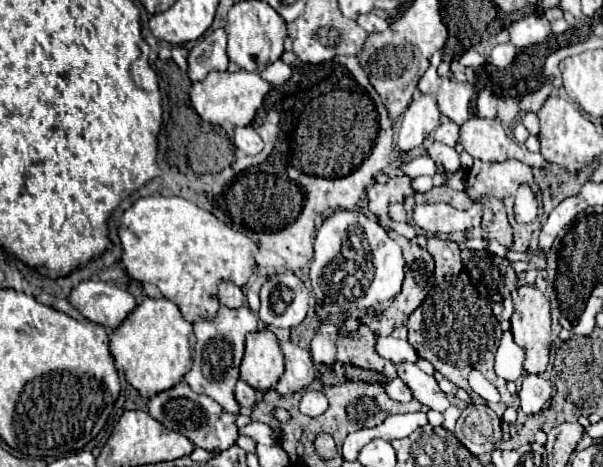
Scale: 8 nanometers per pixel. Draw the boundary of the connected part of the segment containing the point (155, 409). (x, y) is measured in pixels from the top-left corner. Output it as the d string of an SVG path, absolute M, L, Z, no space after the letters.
M180 381L178 385L156 393L148 399L148 413L156 421L160 421L164 427L186 435L196 447L208 449L208 451L224 451L232 447L238 439L238 427L236 427L236 415L230 415L224 411L214 399L208 395L198 395L190 391L188 383Z

